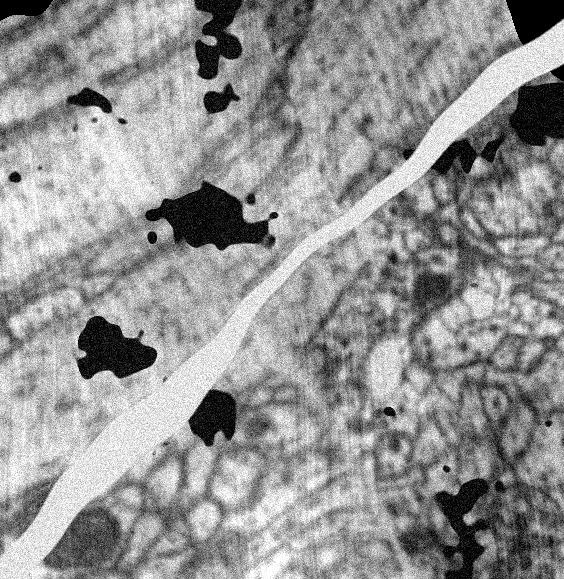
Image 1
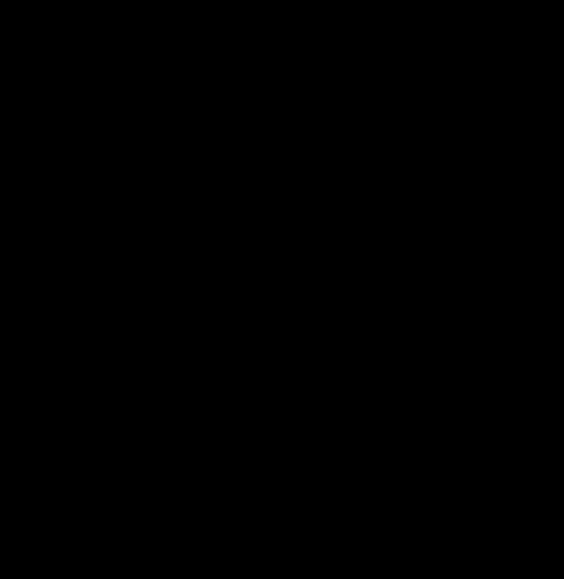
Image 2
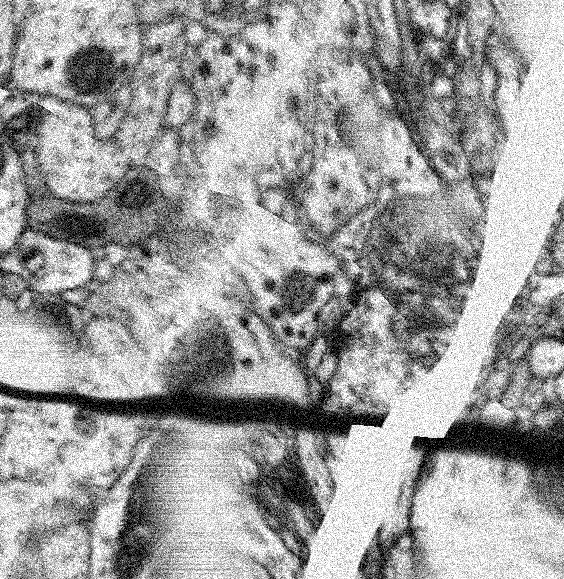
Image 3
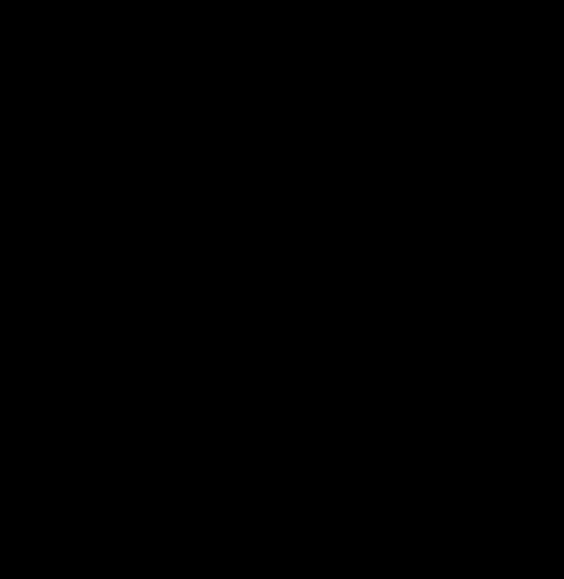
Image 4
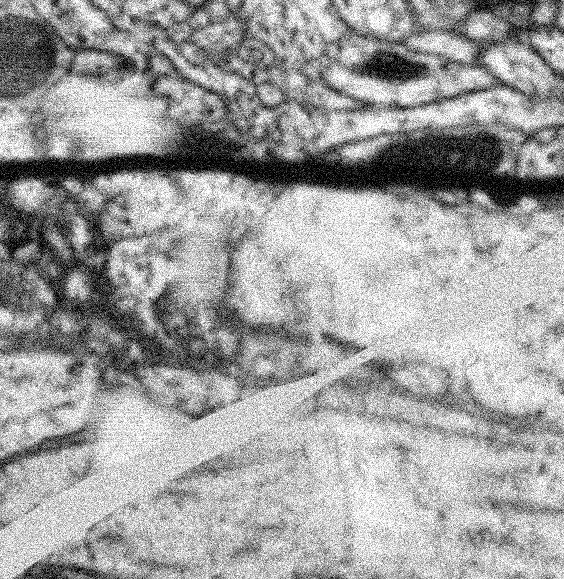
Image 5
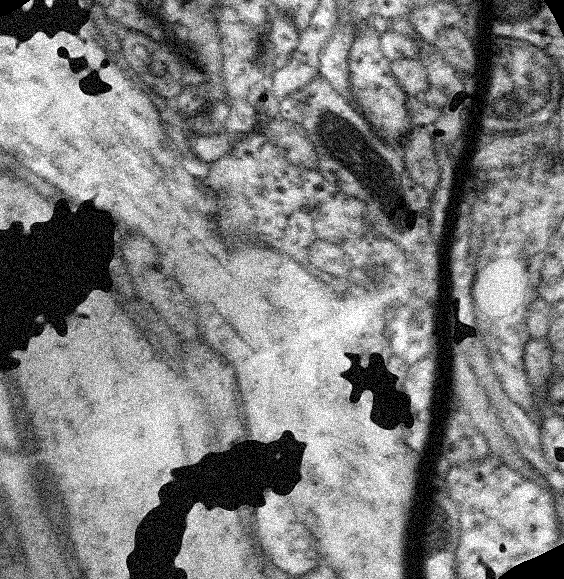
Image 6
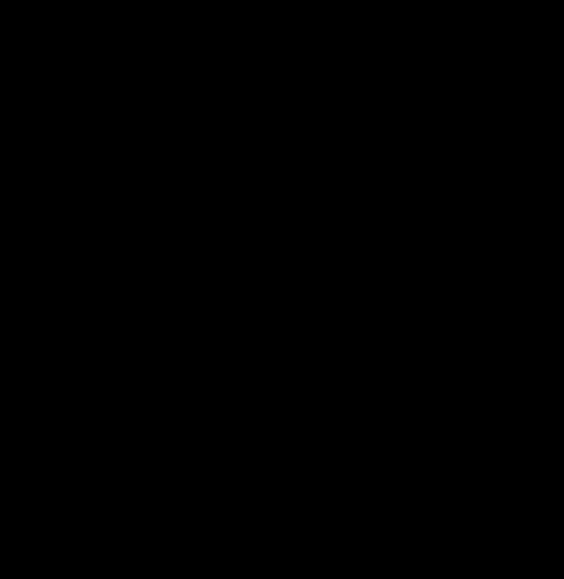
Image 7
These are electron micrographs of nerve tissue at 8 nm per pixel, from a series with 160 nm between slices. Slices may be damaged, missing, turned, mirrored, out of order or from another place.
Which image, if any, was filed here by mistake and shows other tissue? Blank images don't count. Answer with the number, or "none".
3

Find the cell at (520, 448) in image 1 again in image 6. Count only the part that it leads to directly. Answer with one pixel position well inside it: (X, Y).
(453, 43)

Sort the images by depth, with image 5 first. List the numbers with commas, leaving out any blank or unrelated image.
5, 6, 1

